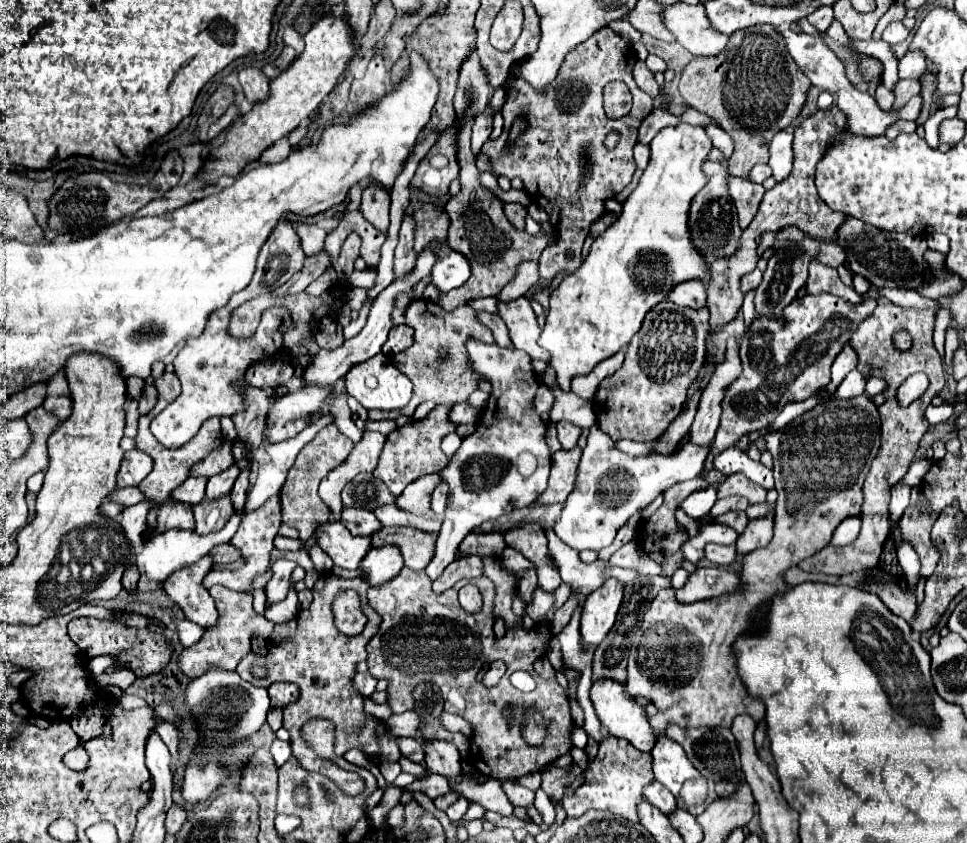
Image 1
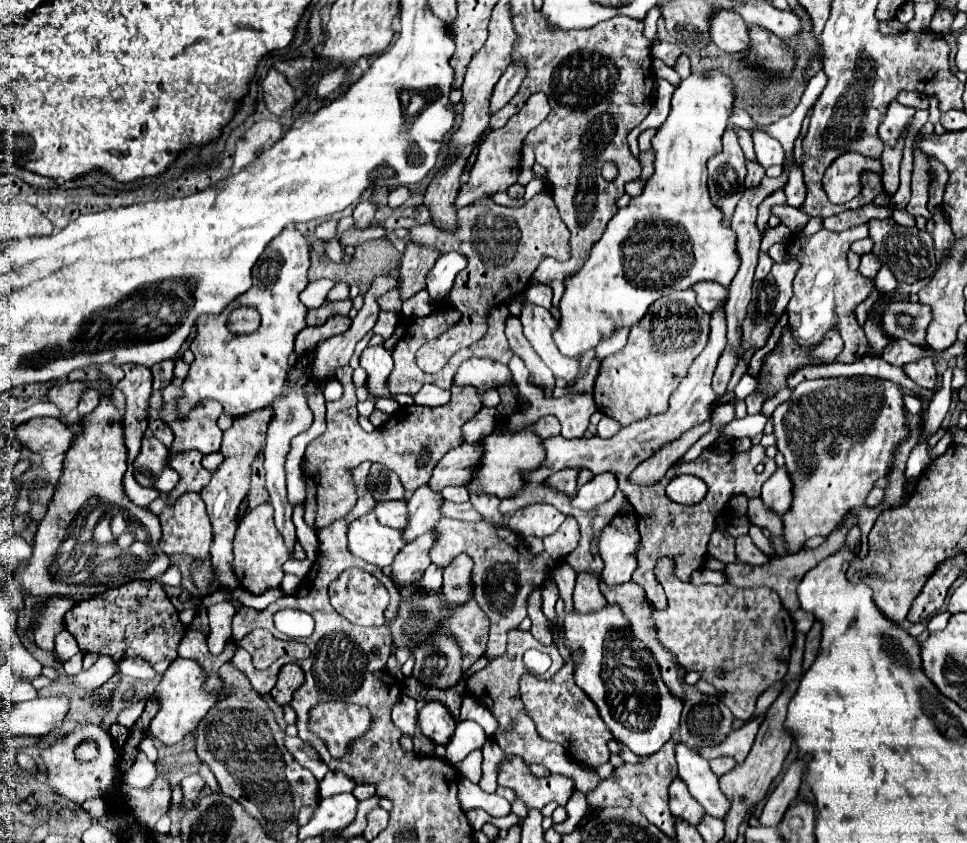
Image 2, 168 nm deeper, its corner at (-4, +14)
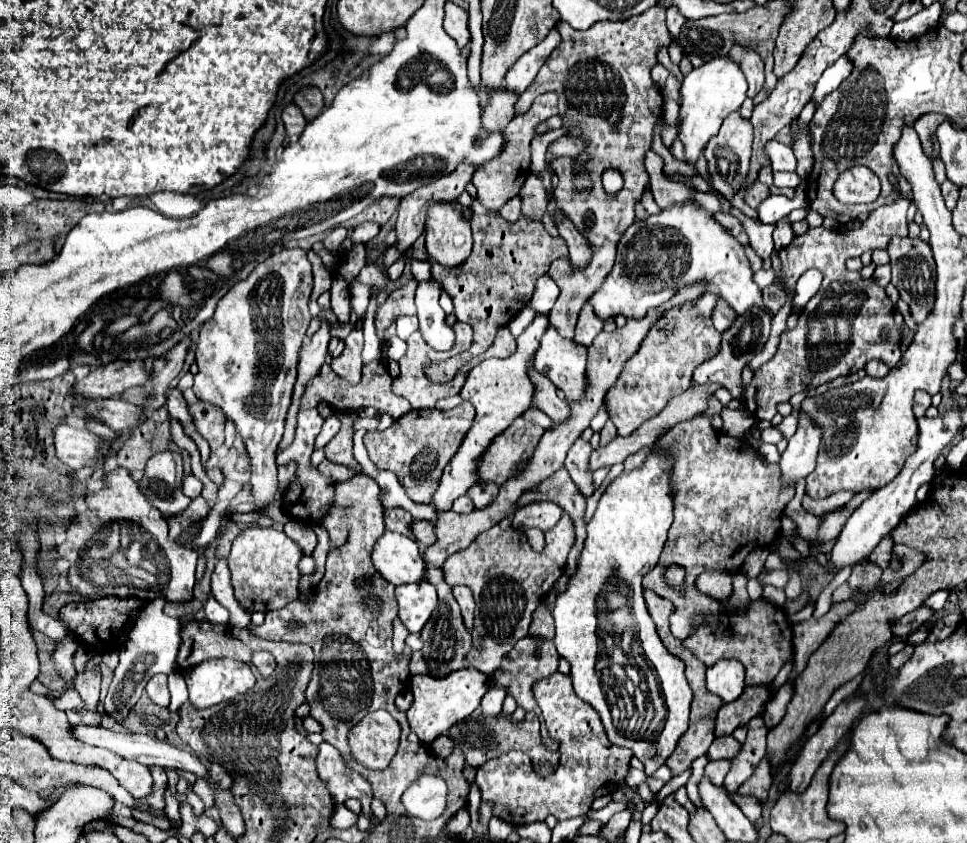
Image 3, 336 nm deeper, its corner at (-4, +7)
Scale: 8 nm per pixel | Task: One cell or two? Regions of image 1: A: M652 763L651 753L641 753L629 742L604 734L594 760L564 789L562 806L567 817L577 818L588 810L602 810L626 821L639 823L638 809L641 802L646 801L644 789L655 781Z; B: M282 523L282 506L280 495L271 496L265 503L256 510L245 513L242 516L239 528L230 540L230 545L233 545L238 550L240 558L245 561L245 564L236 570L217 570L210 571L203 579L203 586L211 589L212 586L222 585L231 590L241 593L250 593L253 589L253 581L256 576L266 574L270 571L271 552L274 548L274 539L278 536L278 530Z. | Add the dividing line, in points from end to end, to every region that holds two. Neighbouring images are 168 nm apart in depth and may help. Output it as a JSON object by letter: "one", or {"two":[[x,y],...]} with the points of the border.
{"A":"one","B":"one"}

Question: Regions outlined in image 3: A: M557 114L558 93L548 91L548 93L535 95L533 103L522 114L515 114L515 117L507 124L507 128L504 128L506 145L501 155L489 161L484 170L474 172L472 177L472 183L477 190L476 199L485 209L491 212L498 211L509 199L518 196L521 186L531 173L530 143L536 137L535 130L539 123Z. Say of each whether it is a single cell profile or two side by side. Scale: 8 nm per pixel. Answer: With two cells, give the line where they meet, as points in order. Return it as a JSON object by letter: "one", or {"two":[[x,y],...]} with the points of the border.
{"A":"one"}

